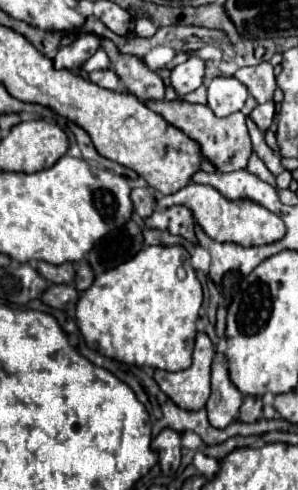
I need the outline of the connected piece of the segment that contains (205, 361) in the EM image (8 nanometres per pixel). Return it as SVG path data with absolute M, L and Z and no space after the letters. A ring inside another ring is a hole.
M198 333L192 355L192 365L184 371L156 371L158 387L182 409L198 411L210 397L210 373L214 361L214 347L206 333Z

